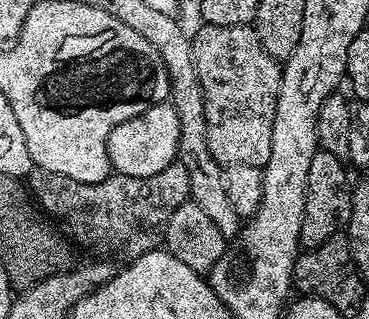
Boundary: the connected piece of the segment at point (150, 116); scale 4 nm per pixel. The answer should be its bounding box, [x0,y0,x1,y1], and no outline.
[108,101,177,177]

